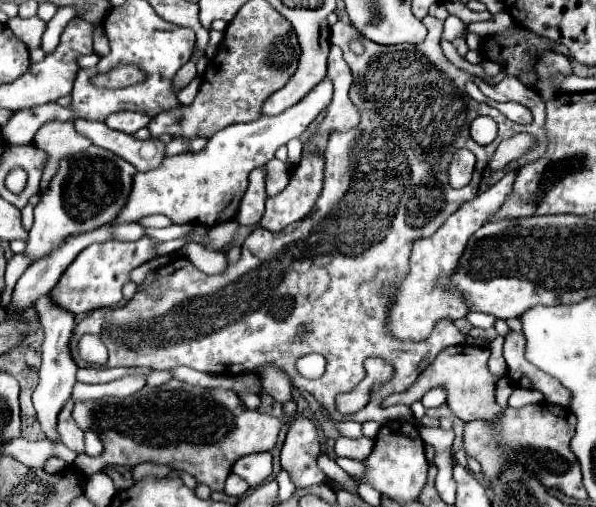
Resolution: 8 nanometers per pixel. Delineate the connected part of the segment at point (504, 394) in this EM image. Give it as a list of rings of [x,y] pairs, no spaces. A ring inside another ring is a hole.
[[[501,378],[501,382],[497,384],[497,404],[501,408],[507,408],[507,398],[511,396],[511,392],[513,392],[513,384],[509,380]]]

